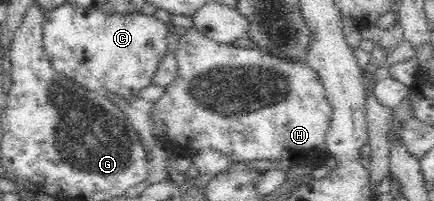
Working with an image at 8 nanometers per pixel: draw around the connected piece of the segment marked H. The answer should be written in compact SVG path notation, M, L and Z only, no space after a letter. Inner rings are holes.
M196 28L186 29L185 33L180 36L178 47L175 50L175 58L177 60L177 76L175 80L163 87L163 93L158 101L153 103L153 111L149 117L149 121L164 123L164 133L159 139L162 145L170 145L170 147L183 147L189 152L195 153L204 149L216 149L228 158L234 164L247 164L251 161L272 161L276 163L276 170L287 172L293 167L315 167L315 163L321 157L321 154L327 153L326 137L332 122L332 106L328 105L328 98L324 92L324 85L318 73L309 66L304 60L284 60L254 48L239 48L232 44L220 44L212 41L202 35Z

